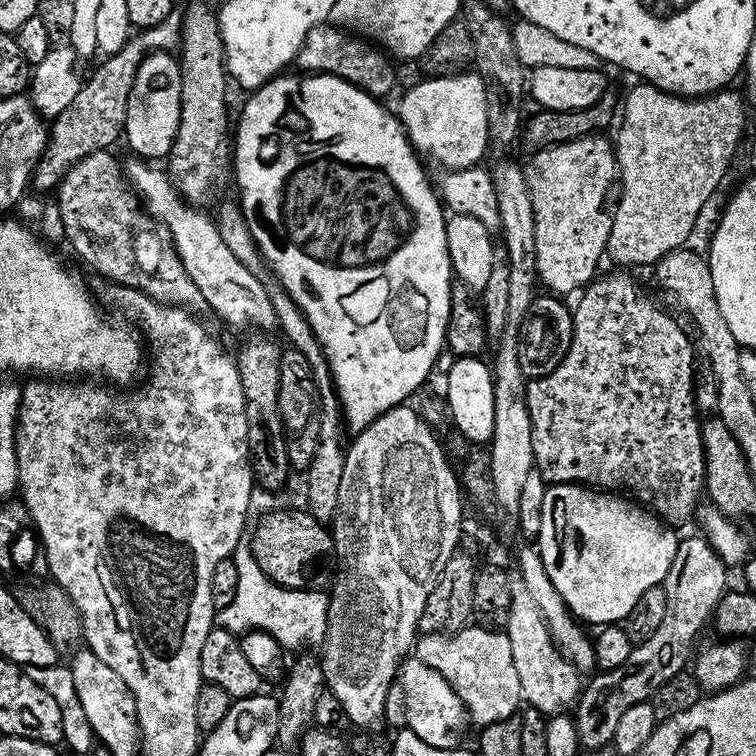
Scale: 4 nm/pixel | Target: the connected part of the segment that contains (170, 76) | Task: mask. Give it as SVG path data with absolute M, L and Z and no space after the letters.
M157 54L154 56L147 56L144 60L142 66L138 70L138 78L134 82L134 90L130 94L130 106L128 107L128 126L126 129L126 144L128 140L128 144L133 148L135 155L139 157L139 159L145 162L160 162L156 160L160 160L163 158L171 157L172 147L174 146L174 142L178 138L178 130L180 129L180 119L182 118L182 74L180 73L180 66L177 62L177 59L170 54Z

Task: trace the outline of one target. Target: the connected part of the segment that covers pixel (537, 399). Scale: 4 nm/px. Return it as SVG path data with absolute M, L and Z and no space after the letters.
M631 275L608 276L597 279L579 297L580 305L574 308L572 325L572 349L568 356L550 374L541 380L533 380L528 386L528 405L530 406L530 422L534 426L534 454L536 468L544 478L545 485L574 484L587 486L592 490L603 490L608 494L623 494L635 503L651 510L669 526L693 523L698 509L706 496L706 462L704 461L704 430L702 419L696 413L696 352L692 349L692 340L680 329L680 324L672 316L667 316L646 293L631 280Z

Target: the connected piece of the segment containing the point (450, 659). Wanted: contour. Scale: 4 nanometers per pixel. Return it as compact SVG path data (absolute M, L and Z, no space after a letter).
M469 626L447 638L421 635L414 649L414 656L448 679L450 686L468 708L473 725L498 724L503 720L513 719L521 711L524 691L518 682L510 638L503 631Z

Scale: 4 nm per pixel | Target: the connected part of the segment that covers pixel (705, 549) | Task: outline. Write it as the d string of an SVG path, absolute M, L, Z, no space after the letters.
M697 534L697 536L690 537L689 540L687 538L681 539L680 549L674 558L674 566L670 566L670 574L664 579L662 585L669 600L666 607L666 618L663 619L662 626L659 626L658 632L654 633L649 640L633 647L630 662L626 662L626 666L613 672L600 672L595 677L597 680L589 688L587 685L583 689L580 703L574 712L581 749L588 750L589 748L592 752L600 752L603 748L611 749L622 718L634 706L651 701L656 693L662 690L662 686L666 686L666 682L685 675L687 668L684 667L687 664L689 667L690 661L697 651L696 639L703 634L707 624L709 627L713 623L722 598L730 591L728 572L730 572L729 565L724 563L724 559L716 553L712 548L712 543L703 535Z

